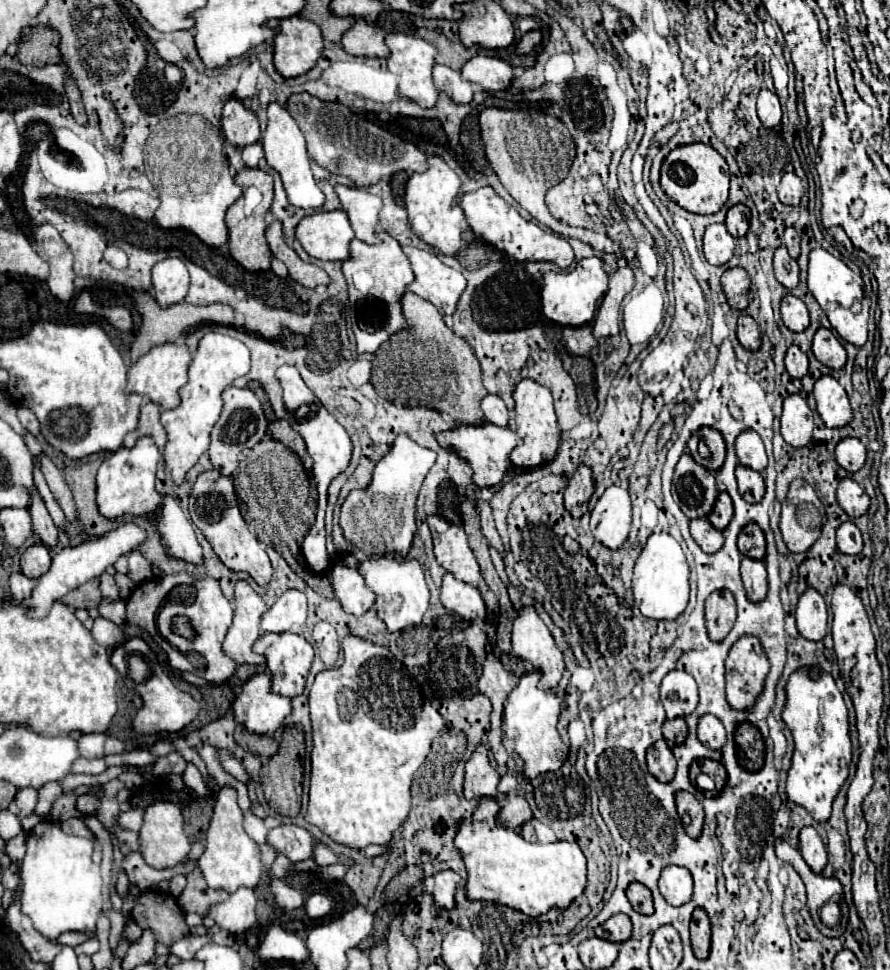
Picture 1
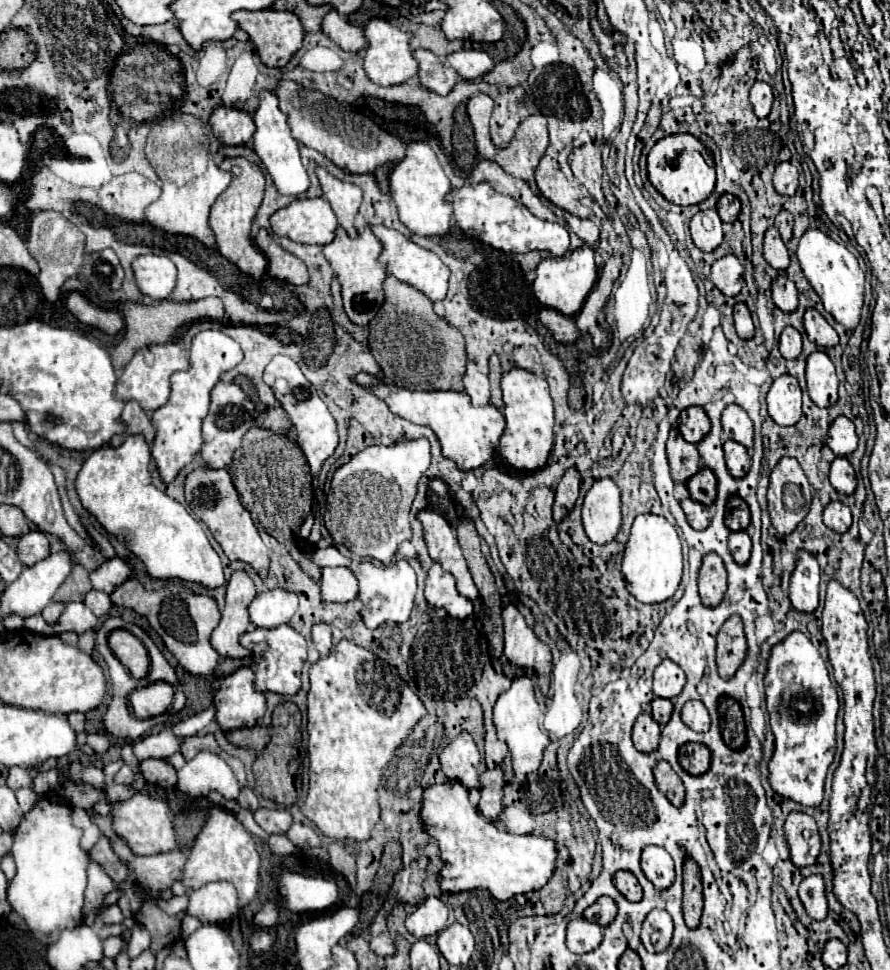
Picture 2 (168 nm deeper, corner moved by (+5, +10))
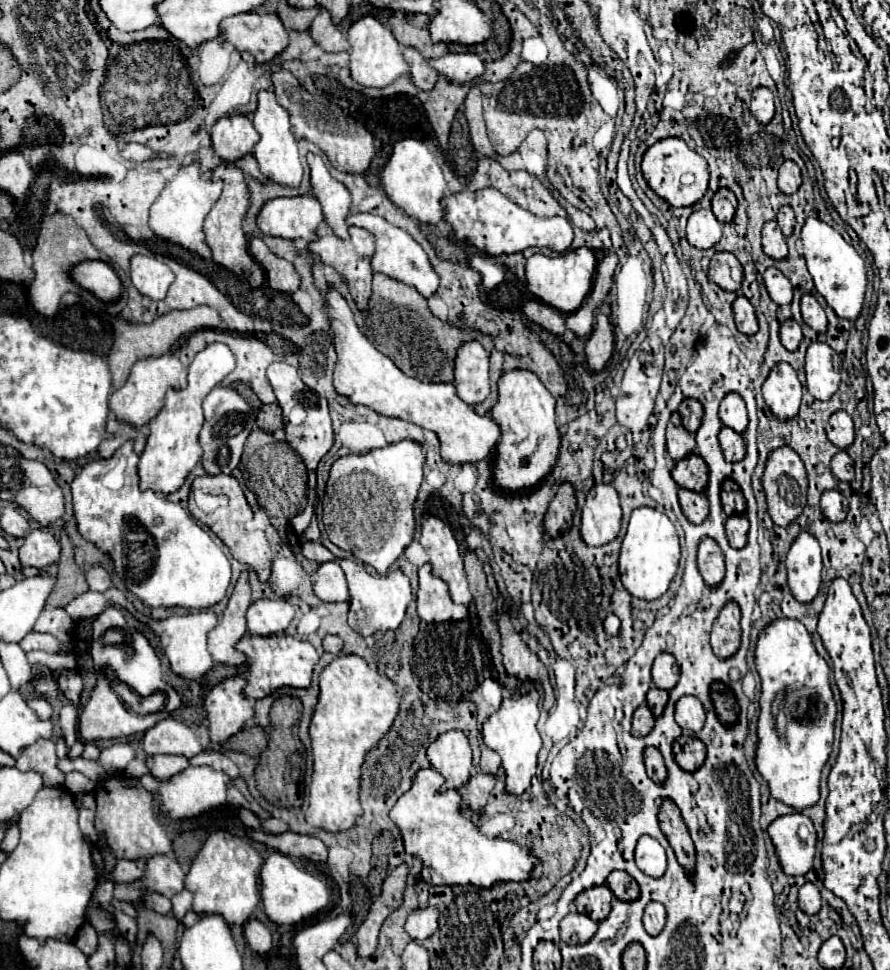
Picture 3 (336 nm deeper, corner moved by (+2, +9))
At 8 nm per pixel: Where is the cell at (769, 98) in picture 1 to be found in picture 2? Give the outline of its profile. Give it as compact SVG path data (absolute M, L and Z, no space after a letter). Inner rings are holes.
M756 82L750 88L750 104L752 104L754 114L758 118L766 118L770 114L772 102L774 102L774 94L772 94L772 88L766 82Z

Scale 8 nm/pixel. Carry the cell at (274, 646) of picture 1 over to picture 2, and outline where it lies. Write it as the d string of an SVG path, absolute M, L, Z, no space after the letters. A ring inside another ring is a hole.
M282 624L272 630L256 628L252 632L246 632L240 638L240 644L252 650L252 658L256 664L254 688L258 692L262 692L262 694L276 692L276 694L292 696L300 690L300 672L306 662L306 640L292 626Z

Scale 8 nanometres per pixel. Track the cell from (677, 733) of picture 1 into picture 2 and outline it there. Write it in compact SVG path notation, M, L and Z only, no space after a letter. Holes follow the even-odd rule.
M654 698L650 702L652 706L652 718L658 722L658 724L666 724L670 720L670 714L672 714L672 702L666 700L666 698Z

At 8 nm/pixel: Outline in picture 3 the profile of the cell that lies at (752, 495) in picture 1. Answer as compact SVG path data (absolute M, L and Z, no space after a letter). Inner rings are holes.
M723 427L721 433L719 433L719 441L721 441L723 455L725 455L725 459L729 463L737 463L737 461L741 461L745 457L745 441L733 429Z

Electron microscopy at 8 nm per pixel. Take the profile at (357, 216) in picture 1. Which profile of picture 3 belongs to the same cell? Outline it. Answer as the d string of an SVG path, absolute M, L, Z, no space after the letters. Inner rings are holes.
M309 153L307 155L309 167L311 167L311 185L313 185L313 195L319 199L323 207L323 215L327 225L333 229L333 233L341 239L349 239L349 225L347 217L351 215L351 193L349 189L335 181L331 173L327 171L323 159L319 155Z

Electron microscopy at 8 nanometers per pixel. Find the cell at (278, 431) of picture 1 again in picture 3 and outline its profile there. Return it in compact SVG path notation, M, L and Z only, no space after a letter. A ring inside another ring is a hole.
M277 403L273 405L263 405L257 413L257 427L269 433L281 431L283 429L283 413Z

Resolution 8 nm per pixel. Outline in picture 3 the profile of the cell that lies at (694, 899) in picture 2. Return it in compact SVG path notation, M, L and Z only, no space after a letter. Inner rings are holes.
M665 801L661 811L659 811L659 825L665 837L669 839L677 861L681 867L685 867L685 873L693 877L693 867L695 867L695 847L689 837L689 831L685 827L685 821L681 819L681 813L673 801Z

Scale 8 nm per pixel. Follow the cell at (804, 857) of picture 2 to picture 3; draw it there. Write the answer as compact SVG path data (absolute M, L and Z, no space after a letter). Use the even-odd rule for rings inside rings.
M795 811L791 815L777 817L769 825L767 833L775 845L779 863L787 875L805 875L813 869L817 835L813 821L807 815ZM803 825L809 830L804 831L801 828Z

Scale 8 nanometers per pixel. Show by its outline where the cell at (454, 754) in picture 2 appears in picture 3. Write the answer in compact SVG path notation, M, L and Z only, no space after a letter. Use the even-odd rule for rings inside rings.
M447 731L439 735L427 749L431 765L445 777L445 787L461 789L469 783L473 769L473 753L469 739L461 731Z

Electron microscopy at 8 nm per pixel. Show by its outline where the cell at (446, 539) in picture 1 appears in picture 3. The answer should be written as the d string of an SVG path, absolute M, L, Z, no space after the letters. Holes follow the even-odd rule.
M425 515L421 519L421 537L419 543L429 553L429 563L433 565L433 573L449 583L449 593L455 603L471 603L473 595L467 583L463 557L451 529L433 515Z

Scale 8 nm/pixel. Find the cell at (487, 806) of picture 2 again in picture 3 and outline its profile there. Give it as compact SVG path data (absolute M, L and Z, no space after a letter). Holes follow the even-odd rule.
M473 773L469 783L467 783L467 789L463 793L463 799L465 799L465 805L469 809L483 809L487 805L487 799L491 795L495 787L495 775L487 775L487 773Z

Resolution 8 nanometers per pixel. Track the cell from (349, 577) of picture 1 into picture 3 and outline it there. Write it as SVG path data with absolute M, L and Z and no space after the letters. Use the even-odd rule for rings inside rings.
M329 561L323 563L317 571L317 579L315 579L315 595L321 601L347 601L349 599L349 587L347 587L347 579L345 573L341 571L337 561Z

